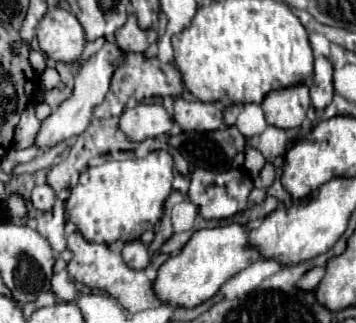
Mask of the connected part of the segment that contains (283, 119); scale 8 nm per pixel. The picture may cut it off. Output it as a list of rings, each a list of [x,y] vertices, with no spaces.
[[[306,85],[272,91],[262,101],[262,111],[268,125],[280,129],[300,127],[310,107],[310,93]]]

